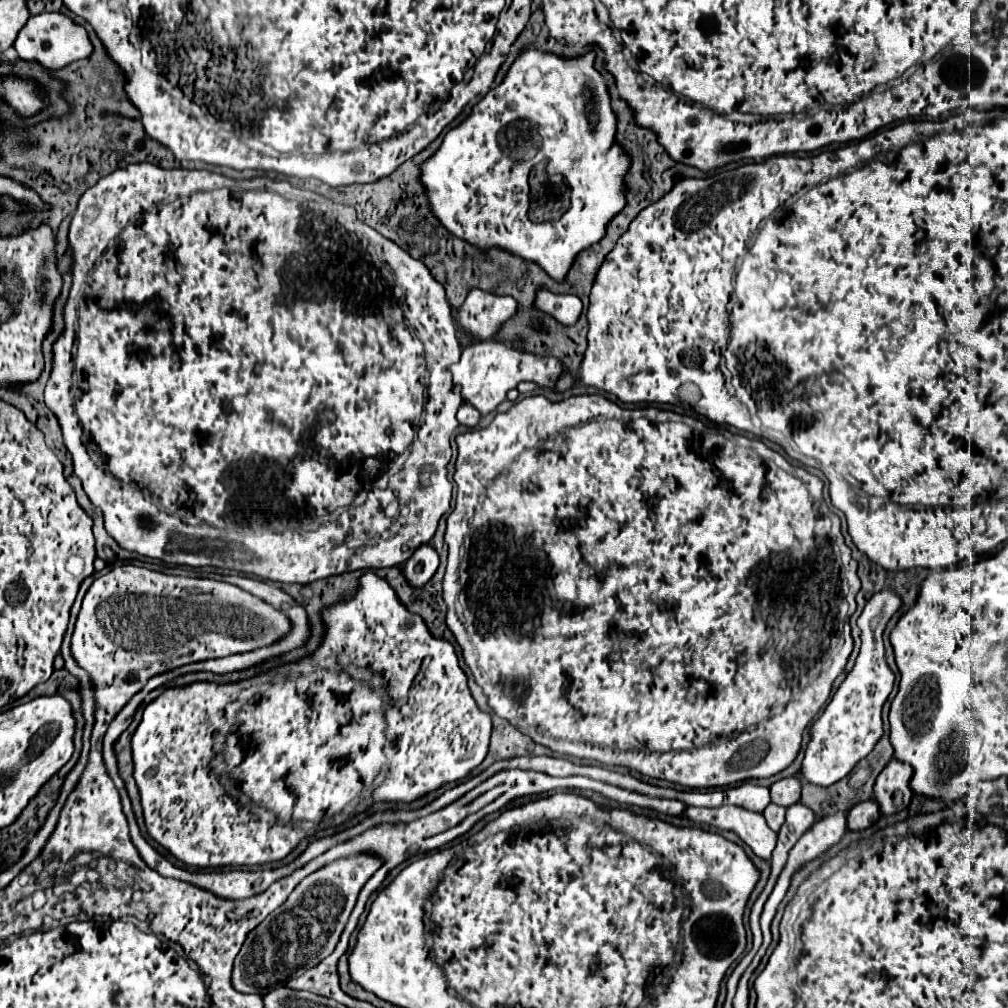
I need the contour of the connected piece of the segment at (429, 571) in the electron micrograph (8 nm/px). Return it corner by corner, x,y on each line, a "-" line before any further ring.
423,544
405,562
403,574
405,574
407,582
413,588
421,588
421,586
425,586
431,580
431,576
435,574
437,566
439,566
439,556
437,556
435,548
431,548
431,544

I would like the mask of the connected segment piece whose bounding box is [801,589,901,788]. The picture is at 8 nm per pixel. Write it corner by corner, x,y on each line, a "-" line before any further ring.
884,589
868,600
863,614
859,616
857,624
863,632
861,652
855,660
853,670
845,676
843,684
833,696
831,704
811,726
811,732
809,732
811,740
807,744
807,752
805,752
803,768
801,768
801,776
805,782
815,786
825,786
825,788
839,782
853,770
853,766
861,758
865,758
873,750
873,746
881,738
883,734
881,710
895,682
895,674
891,672
885,660
883,630
887,622
891,620
891,616
899,610
899,606
901,606
901,598
894,591

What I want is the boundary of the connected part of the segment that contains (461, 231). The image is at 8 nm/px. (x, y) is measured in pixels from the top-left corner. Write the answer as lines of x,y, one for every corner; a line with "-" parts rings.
527,48
513,62
513,66
511,66
509,74
505,76
505,80
497,88
489,90
485,94
485,98
473,108
471,116
465,122
461,122
457,128
447,132
445,142
435,152
435,156
431,156
421,166
421,182
423,182
425,190
427,190
427,200
429,200
429,206
431,206
433,214
441,220
441,224
451,234
455,234
455,236
459,236
459,238
463,238
463,240
467,240
471,244
477,244
483,250
489,250
489,248
497,246
497,248
503,248
503,250
507,250
511,254
517,254
517,256
521,256
525,260
537,262
555,280
563,280
567,276
575,256
583,248
599,242
605,236
605,226
625,206
623,176
629,170
629,156
615,142
615,124
617,124
617,120
615,120
615,114
611,110
611,100
609,100
607,86
603,82
603,76
593,68
593,60
595,60
595,52
589,52
589,54
581,56
581,58
563,60
563,58
557,58
553,54
539,52
535,48

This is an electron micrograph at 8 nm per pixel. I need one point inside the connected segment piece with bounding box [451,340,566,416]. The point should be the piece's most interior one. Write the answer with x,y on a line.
487,370

